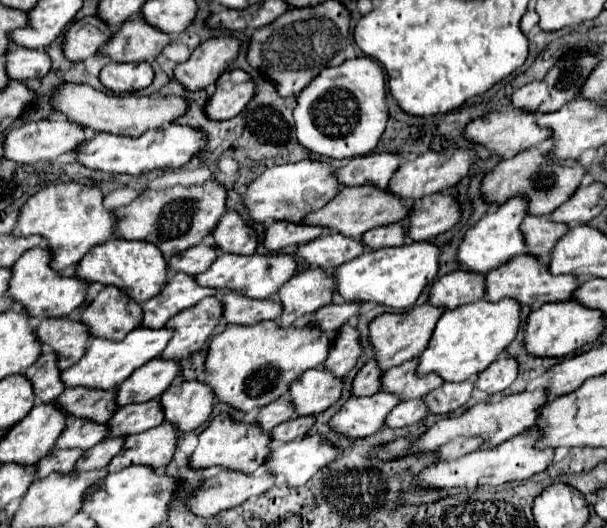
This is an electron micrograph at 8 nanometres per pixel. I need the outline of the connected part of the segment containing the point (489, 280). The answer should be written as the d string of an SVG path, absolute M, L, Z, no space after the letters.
M522 254L486 274L486 300L498 302L502 298L516 298L520 304L530 304L538 308L546 302L570 300L570 292L574 292L578 284L578 276L550 276L550 272L546 272L544 262L540 262L536 256Z

